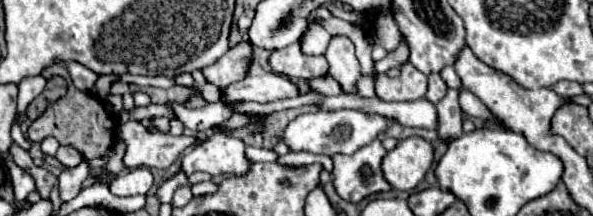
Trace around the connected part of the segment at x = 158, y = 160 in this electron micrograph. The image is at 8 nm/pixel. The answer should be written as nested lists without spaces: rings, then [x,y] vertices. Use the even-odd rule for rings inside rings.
[[[130,121],[120,125],[122,139],[126,141],[124,167],[158,167],[168,169],[180,153],[194,143],[192,137],[180,135],[174,137],[170,133],[150,133],[142,123]]]

